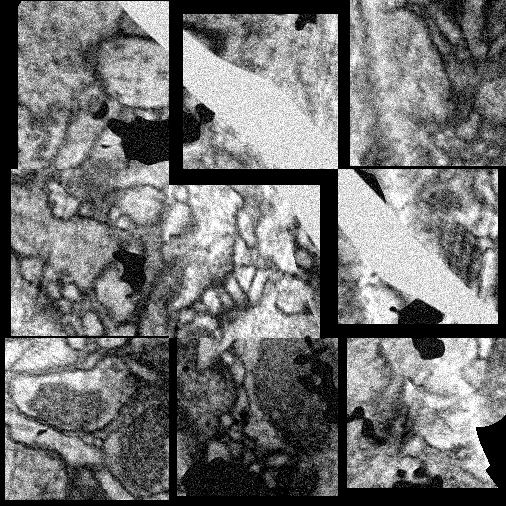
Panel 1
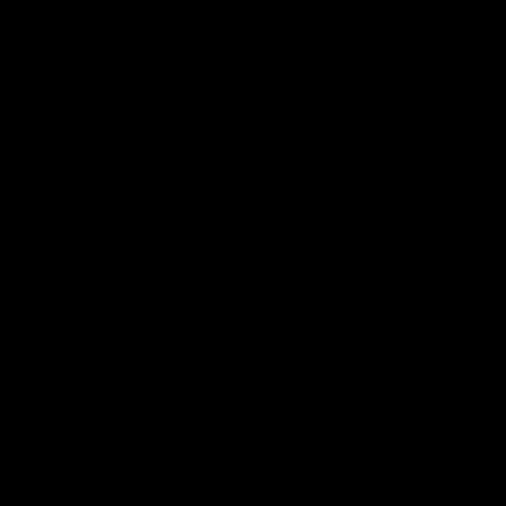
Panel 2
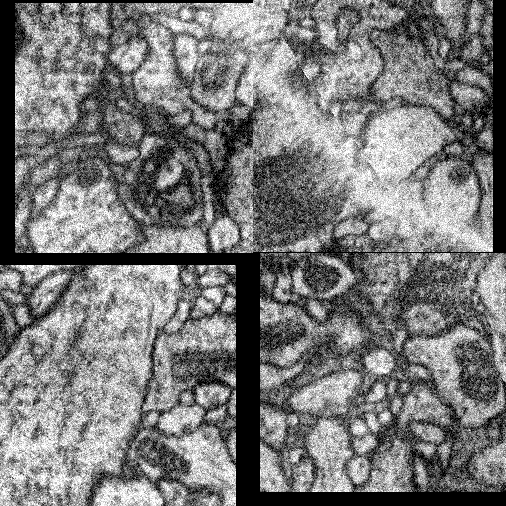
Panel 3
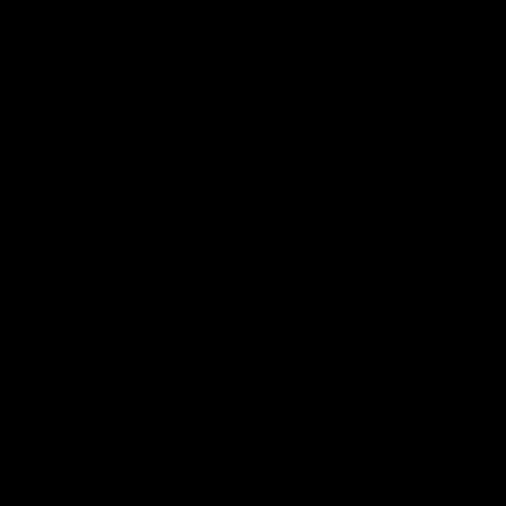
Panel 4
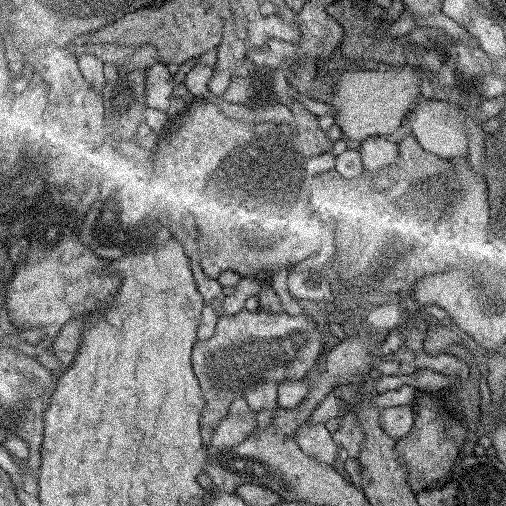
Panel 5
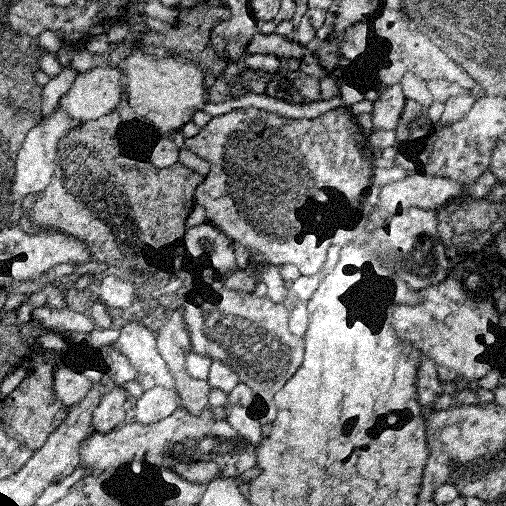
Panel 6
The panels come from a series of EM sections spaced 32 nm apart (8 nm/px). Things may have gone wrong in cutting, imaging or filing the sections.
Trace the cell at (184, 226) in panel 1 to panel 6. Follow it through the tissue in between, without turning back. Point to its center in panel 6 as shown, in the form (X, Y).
(219, 377)

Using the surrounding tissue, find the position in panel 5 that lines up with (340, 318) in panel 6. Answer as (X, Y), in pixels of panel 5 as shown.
(166, 309)

